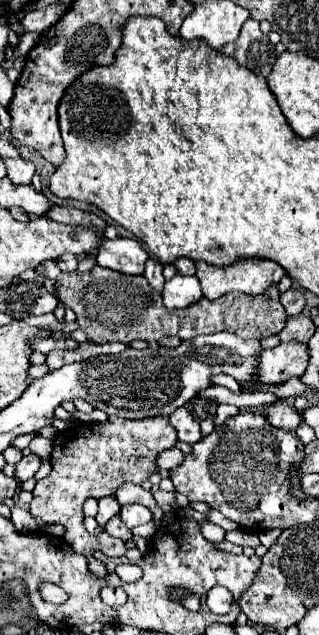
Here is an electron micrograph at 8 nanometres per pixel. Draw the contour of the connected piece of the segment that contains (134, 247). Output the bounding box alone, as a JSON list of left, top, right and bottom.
[97,237,149,275]

